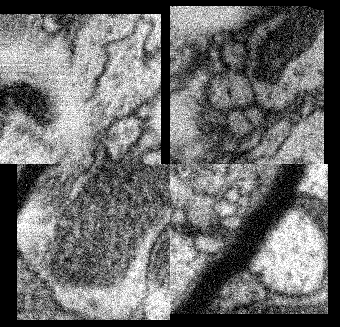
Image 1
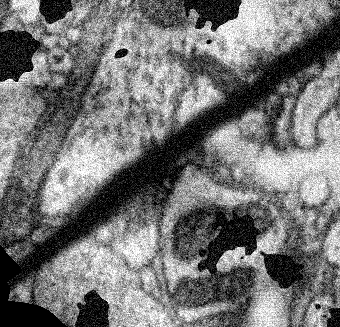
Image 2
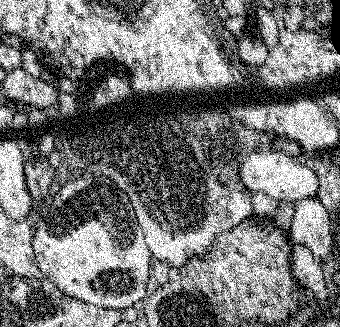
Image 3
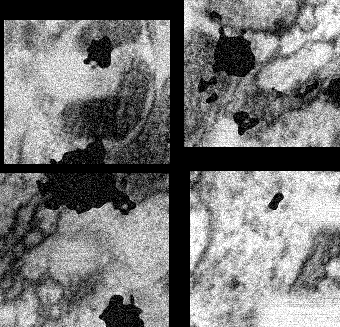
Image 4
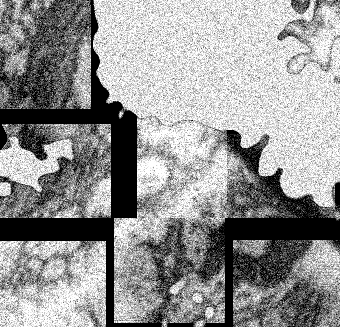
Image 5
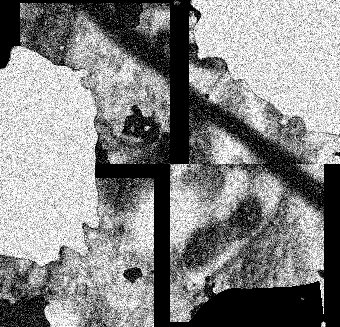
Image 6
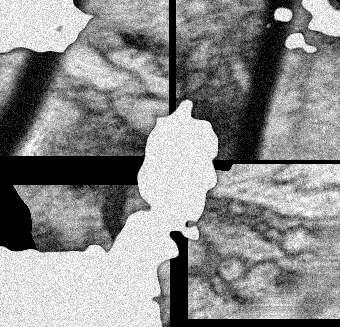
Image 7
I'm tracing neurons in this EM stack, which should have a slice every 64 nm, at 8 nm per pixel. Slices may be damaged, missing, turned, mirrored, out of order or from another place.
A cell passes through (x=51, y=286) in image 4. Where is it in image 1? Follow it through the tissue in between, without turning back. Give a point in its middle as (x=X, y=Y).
(x=233, y=56)

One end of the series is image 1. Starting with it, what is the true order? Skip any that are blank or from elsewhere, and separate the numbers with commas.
1, 3, 4, 7, 2, 6, 5

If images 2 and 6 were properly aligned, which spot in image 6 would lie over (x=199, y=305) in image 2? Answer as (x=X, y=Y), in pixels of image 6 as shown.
(x=211, y=260)

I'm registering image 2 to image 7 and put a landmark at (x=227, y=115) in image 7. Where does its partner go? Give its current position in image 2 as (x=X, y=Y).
(x=201, y=154)

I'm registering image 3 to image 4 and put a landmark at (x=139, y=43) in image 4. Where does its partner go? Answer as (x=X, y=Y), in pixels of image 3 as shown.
(x=134, y=262)

